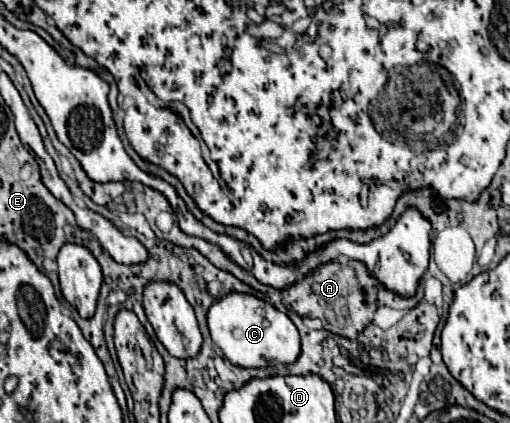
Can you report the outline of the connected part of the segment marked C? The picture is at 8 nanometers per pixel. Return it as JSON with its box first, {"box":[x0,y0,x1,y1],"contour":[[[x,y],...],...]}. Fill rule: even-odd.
{"box":[208,294,300,368],"contour":[[[228,294],[216,300],[208,310],[208,328],[224,358],[240,368],[294,364],[300,356],[300,334],[292,320],[272,304],[250,294]]]}

